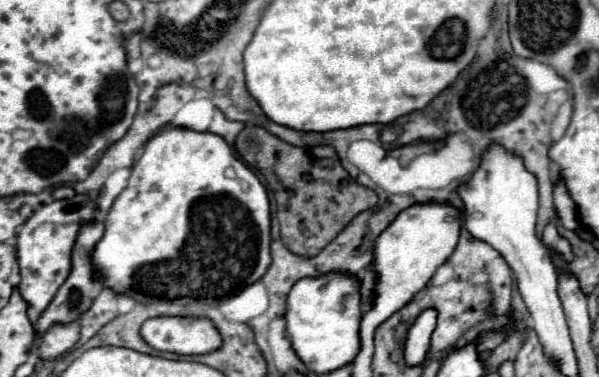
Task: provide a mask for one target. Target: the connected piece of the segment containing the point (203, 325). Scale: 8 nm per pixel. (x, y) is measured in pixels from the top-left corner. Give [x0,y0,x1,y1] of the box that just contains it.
[142,318,222,354]

